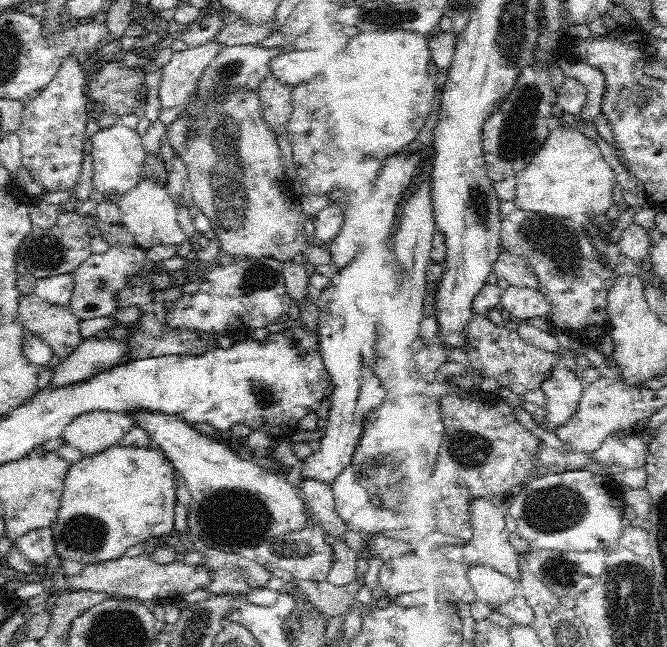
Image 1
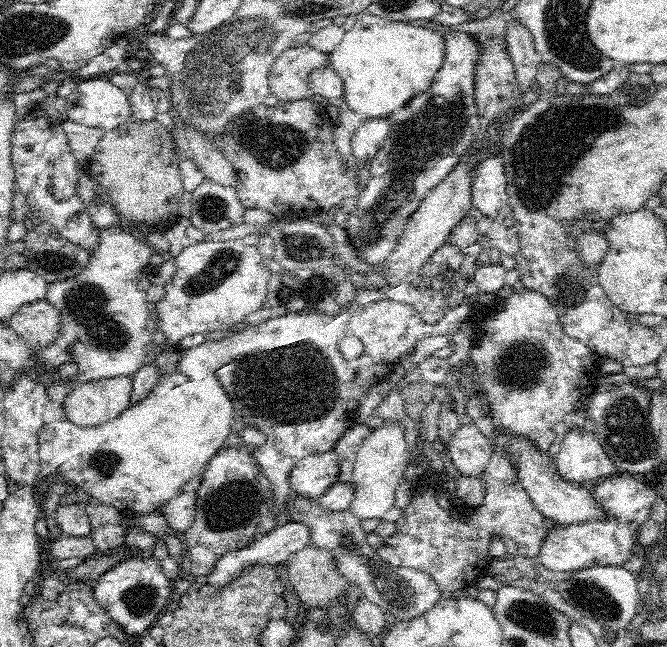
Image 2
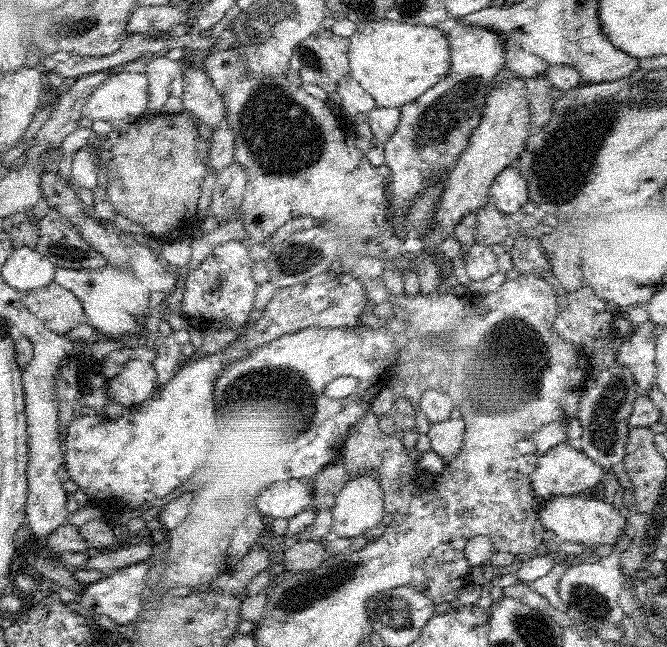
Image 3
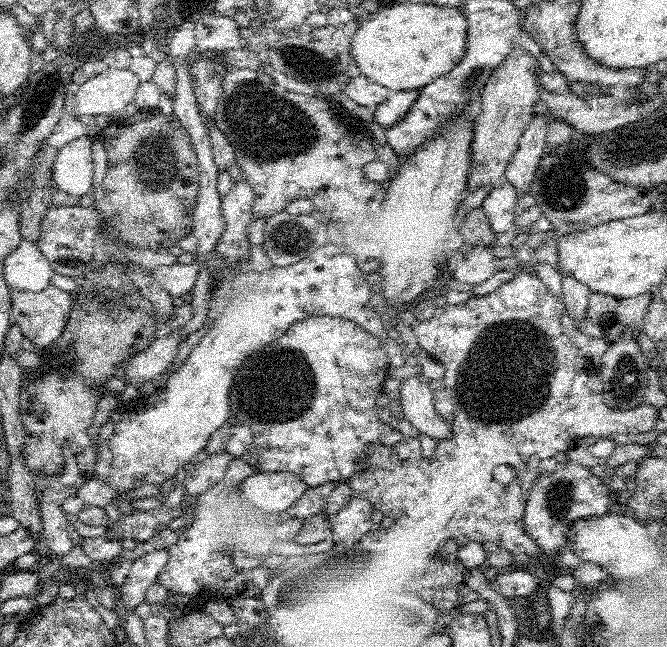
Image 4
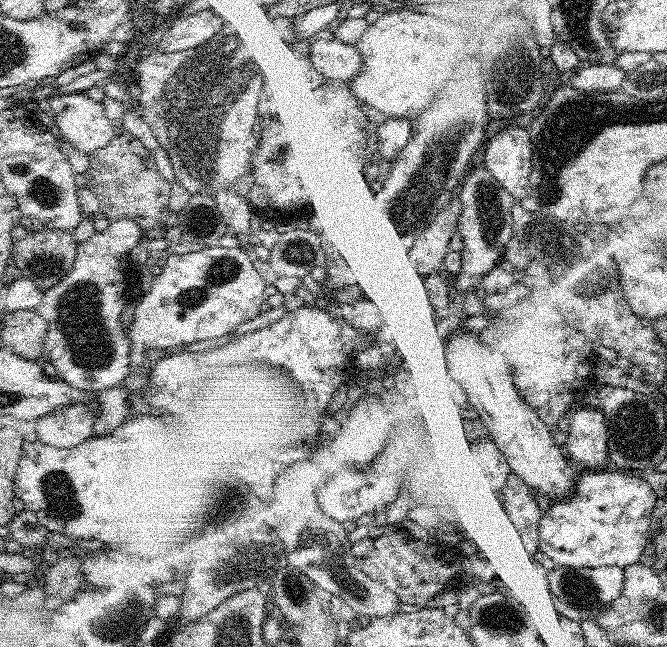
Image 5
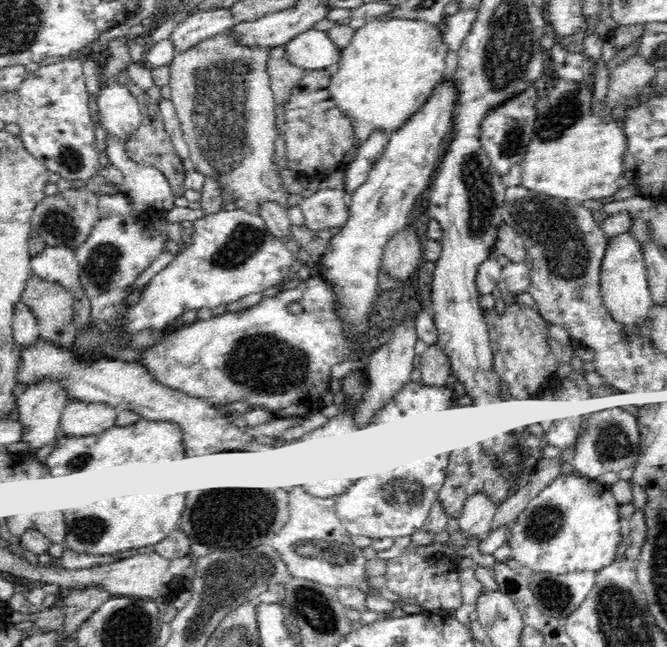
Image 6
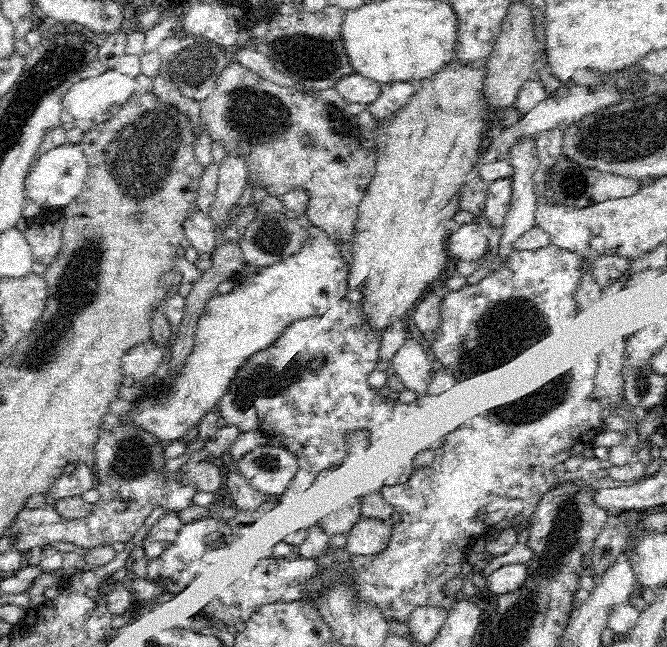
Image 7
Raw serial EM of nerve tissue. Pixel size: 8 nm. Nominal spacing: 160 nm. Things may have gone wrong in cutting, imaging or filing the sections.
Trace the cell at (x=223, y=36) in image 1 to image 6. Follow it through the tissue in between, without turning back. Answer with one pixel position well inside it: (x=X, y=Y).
(x=267, y=2)

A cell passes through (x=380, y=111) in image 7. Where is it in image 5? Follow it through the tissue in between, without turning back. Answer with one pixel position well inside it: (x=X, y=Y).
(x=395, y=135)

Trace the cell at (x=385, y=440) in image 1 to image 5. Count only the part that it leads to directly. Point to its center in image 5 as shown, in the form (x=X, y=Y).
(x=350, y=496)

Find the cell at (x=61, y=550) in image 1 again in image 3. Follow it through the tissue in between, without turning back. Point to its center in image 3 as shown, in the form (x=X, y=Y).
(x=151, y=451)

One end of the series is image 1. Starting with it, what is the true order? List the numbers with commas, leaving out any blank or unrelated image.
1, 6, 5, 2, 3, 4, 7

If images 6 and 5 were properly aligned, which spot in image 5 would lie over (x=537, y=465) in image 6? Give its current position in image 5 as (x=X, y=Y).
(x=558, y=452)

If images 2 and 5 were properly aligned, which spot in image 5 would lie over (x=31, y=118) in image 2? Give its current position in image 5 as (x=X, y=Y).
(x=15, y=129)

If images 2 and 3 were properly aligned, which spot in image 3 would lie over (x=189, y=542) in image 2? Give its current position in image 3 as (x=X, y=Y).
(x=172, y=552)

